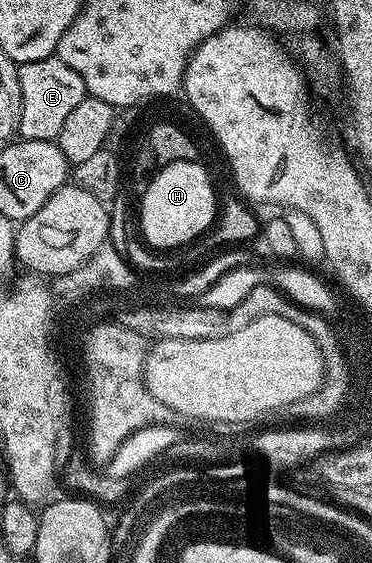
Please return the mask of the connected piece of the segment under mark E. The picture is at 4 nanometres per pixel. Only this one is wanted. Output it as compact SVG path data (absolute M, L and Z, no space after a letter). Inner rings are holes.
M56 57L22 63L17 68L17 76L21 94L17 135L31 141L56 140L59 129L63 129L63 124L75 109L75 105L87 98L83 77L79 77L79 73L71 69L71 65L63 65L63 61Z

